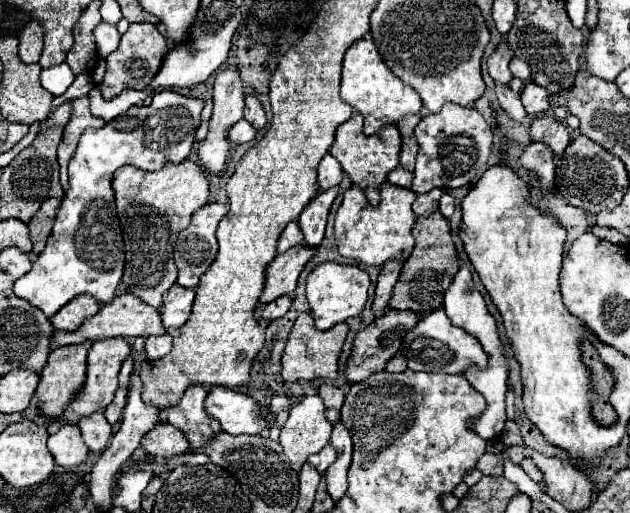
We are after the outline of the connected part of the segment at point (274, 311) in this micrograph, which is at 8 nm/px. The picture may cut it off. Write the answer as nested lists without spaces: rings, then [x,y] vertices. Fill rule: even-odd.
[[[280,296],[280,298],[276,298],[274,302],[270,302],[270,304],[264,306],[262,318],[266,318],[266,320],[276,320],[276,318],[284,316],[284,314],[290,310],[290,306],[292,306],[292,298],[290,298],[290,296]]]

